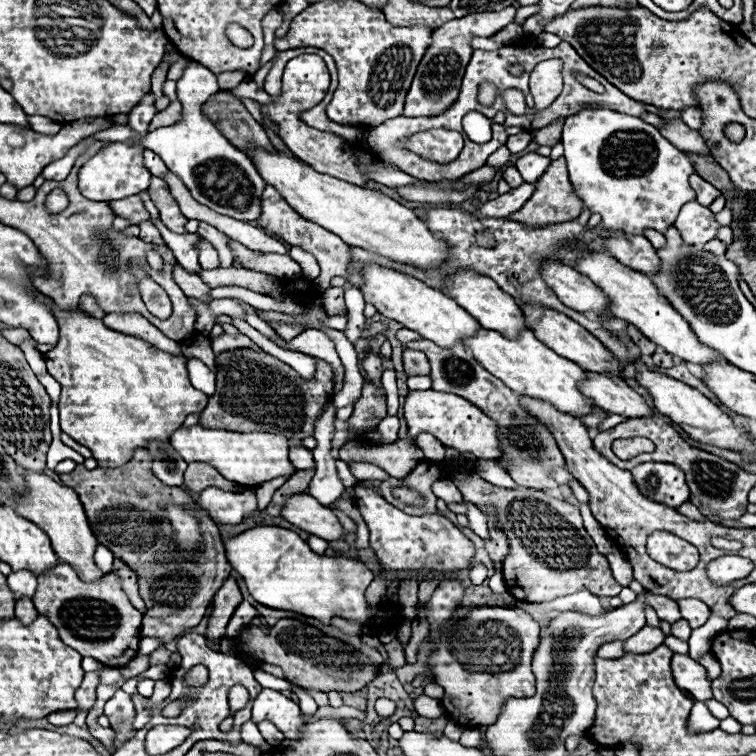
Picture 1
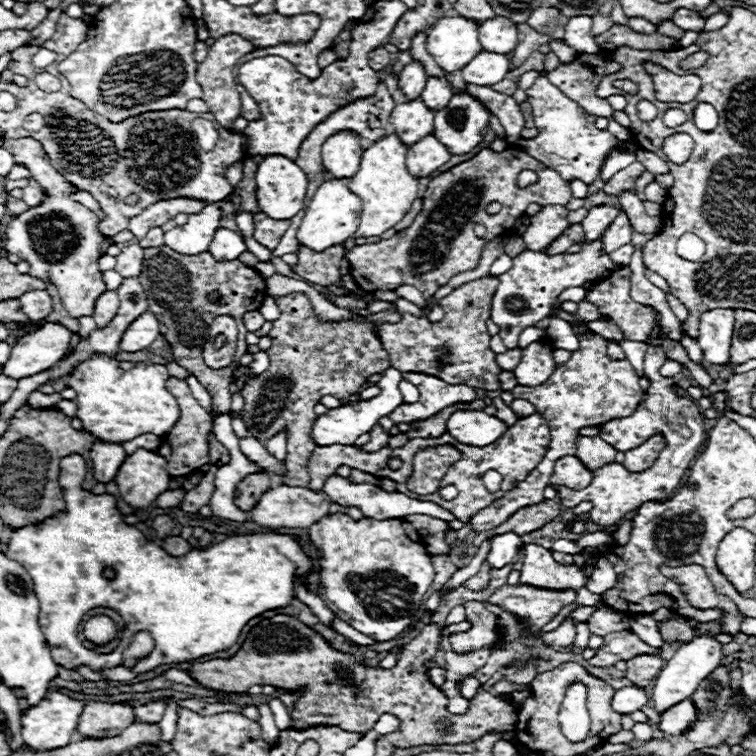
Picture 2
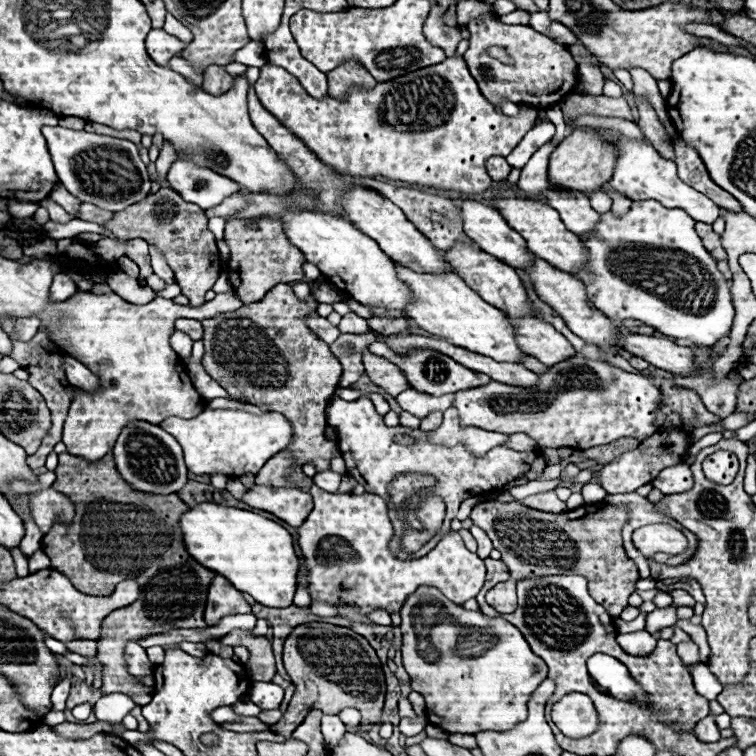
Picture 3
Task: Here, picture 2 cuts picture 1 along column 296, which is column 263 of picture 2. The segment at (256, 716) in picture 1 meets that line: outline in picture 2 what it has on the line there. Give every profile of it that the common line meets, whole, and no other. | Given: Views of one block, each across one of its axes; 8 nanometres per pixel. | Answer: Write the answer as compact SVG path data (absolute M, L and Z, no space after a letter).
M260 704L258 706L258 710L260 710L260 726L262 726L262 738L270 744L270 746L278 746L278 738L280 738L280 730L276 728L276 724L274 724L274 718L272 718L272 712L270 712L270 708L268 708L268 704Z

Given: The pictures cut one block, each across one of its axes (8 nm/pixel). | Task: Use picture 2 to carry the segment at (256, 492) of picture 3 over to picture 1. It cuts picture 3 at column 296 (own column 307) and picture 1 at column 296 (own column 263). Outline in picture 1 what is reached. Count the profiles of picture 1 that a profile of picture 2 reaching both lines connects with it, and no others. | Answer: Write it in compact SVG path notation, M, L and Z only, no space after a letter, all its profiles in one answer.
M296 494L292 496L284 510L282 516L292 522L294 526L316 534L328 542L340 540L344 534L344 526L330 508L322 506L316 498L310 494Z

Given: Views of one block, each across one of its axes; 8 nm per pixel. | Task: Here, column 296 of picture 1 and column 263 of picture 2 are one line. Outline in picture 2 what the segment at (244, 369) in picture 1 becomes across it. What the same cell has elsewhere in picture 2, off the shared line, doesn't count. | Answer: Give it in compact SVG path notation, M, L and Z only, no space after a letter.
M298 292L276 298L276 306L280 308L280 318L272 322L274 326L270 330L270 368L258 380L248 380L248 386L242 390L242 420L248 432L262 440L286 430L288 454L284 462L288 464L288 478L280 478L280 484L306 488L310 482L306 466L316 448L312 440L312 426L316 420L312 418L312 408L326 394L348 398L360 392L366 378L386 370L390 360L380 340L372 334L370 324L320 322L310 300Z

